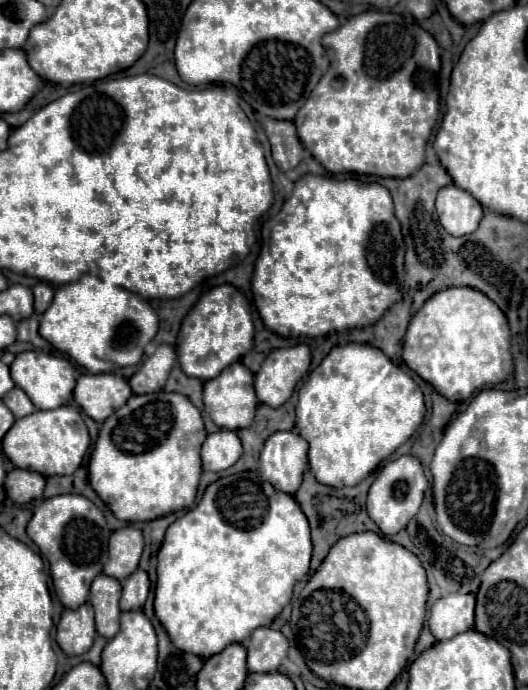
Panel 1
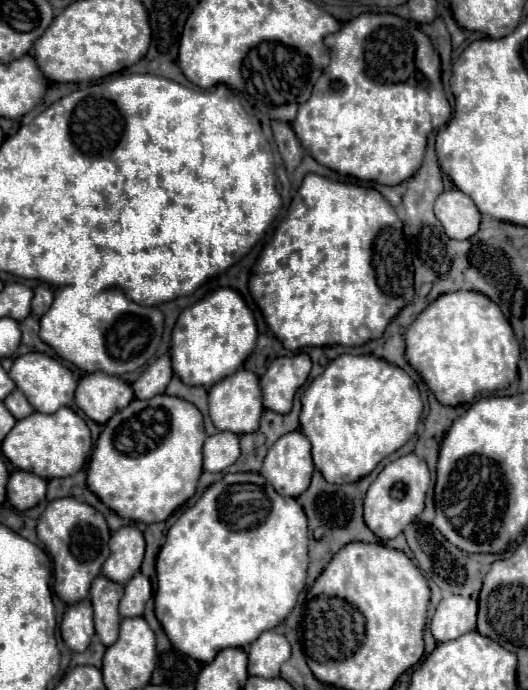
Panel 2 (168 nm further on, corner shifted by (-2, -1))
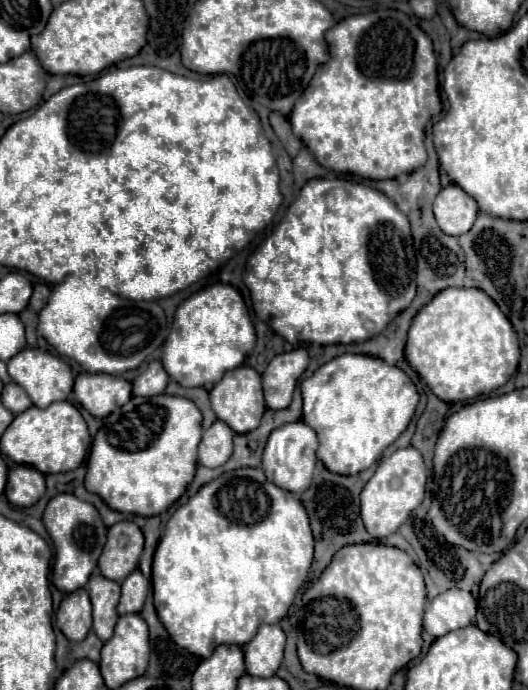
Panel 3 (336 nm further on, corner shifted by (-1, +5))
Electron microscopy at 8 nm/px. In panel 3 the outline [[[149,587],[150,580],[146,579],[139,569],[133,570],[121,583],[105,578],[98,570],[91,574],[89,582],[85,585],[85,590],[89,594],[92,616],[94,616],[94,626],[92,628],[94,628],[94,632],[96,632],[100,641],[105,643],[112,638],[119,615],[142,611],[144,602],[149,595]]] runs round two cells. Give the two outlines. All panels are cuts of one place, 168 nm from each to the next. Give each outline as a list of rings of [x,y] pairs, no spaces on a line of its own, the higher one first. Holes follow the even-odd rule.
[[[133,570],[121,582],[121,597],[117,607],[119,615],[139,613],[150,591],[150,580],[146,579],[141,570]]]
[[[98,570],[94,571],[85,585],[94,616],[94,632],[103,643],[114,635],[119,613],[117,607],[121,597],[121,583],[105,578]]]

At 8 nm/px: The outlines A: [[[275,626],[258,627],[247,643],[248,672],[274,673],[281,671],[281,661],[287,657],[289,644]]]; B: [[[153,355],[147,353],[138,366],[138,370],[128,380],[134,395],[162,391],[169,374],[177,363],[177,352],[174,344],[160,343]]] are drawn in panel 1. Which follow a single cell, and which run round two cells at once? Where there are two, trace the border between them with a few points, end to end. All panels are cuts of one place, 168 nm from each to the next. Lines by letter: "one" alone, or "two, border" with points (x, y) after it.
A: one
B: one

